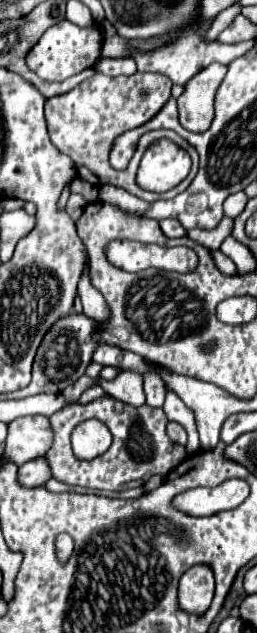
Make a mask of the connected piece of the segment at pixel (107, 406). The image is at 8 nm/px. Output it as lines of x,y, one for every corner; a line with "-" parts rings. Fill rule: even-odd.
112,396
98,398
86,406
72,404
64,410
56,412
54,416
50,416
54,444
46,452
44,458
48,460
52,476
58,482
64,482
68,486
84,486
84,488
94,488
94,490
126,490
126,488
142,484
144,480
148,480
154,474
166,476
188,456
186,448
182,448
180,444
174,444
168,438
166,424
168,424
168,420
166,420
164,410
150,408
150,406
134,408
134,406
118,402
-
88,418
96,418
96,420
104,422
110,428
114,442
104,454
100,454
92,460
80,460
72,452
70,434
80,422
84,422

